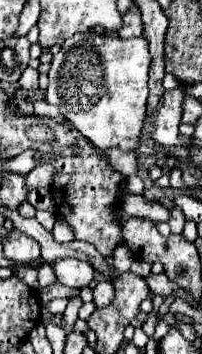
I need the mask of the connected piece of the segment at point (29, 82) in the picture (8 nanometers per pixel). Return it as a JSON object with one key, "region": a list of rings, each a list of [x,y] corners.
{"region":[[[28,67],[24,73],[22,73],[22,77],[20,77],[20,87],[22,89],[32,89],[32,91],[38,91],[38,71],[36,69],[32,69],[32,67]]]}

